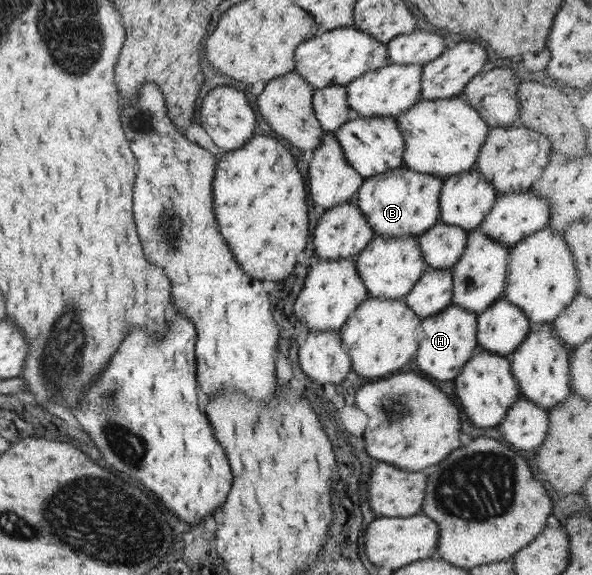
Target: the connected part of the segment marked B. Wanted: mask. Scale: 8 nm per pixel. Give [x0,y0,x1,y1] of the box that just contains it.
[354,165,442,237]

